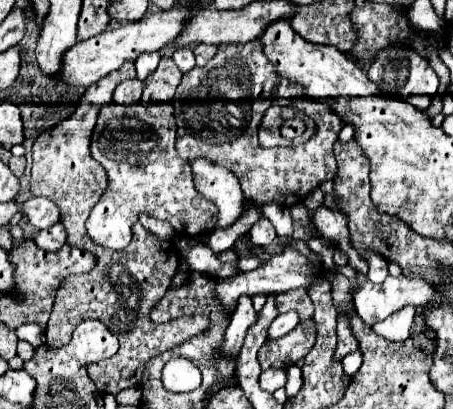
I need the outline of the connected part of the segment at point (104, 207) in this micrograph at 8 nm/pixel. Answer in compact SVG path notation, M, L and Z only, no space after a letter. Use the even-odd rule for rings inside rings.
M106 104L92 132L92 158L104 166L108 186L90 212L86 230L94 244L108 250L124 250L132 240L132 226L142 214L166 220L180 236L210 234L218 208L202 198L192 182L192 168L174 152L176 122L170 104Z

